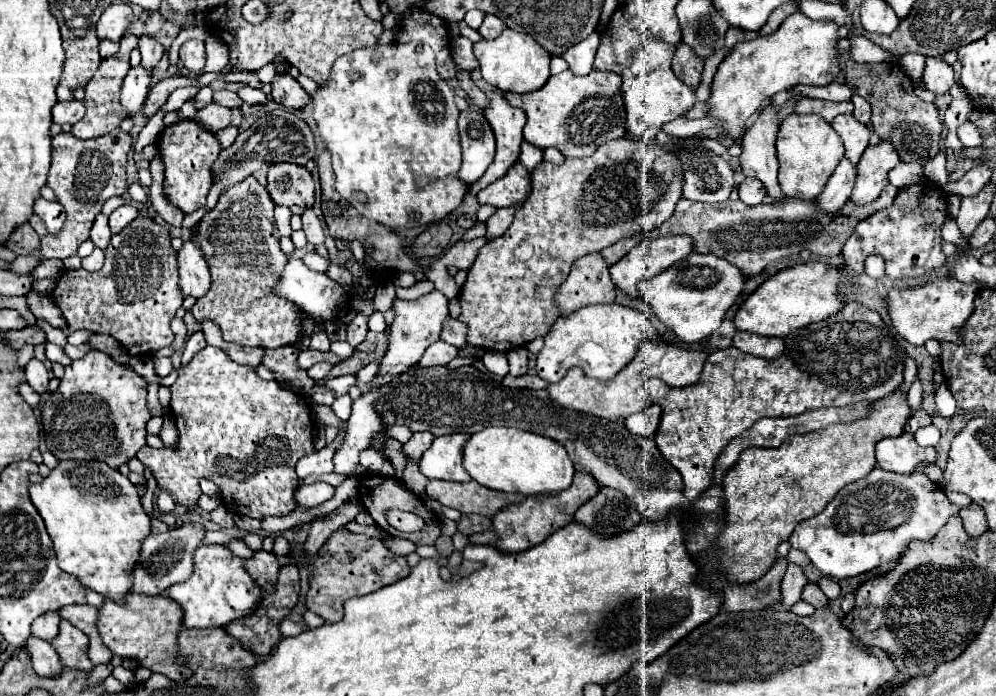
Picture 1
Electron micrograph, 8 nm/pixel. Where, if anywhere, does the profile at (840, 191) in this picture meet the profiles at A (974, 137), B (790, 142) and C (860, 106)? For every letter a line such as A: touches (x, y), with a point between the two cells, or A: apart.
A: apart
B: touches (829, 177)
C: apart

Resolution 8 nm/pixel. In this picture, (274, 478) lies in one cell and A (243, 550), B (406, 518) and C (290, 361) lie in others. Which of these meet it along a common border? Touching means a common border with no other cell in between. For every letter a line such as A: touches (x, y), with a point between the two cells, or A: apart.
A: apart
B: apart
C: touches (282, 384)

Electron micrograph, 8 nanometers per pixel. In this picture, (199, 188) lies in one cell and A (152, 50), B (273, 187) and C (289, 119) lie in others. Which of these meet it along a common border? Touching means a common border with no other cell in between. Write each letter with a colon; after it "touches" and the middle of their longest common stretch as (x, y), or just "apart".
A: apart
B: apart
C: touches (212, 165)

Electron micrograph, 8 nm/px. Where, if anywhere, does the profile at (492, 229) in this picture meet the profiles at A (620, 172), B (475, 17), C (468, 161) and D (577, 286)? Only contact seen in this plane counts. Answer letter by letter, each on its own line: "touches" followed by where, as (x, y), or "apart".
A: touches (507, 228)
B: apart
C: apart
D: apart

